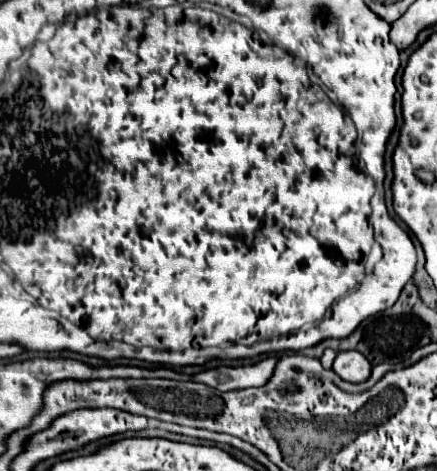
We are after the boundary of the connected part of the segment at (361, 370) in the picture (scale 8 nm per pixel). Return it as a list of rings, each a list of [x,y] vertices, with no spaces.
[[[343,351],[343,353],[337,353],[337,357],[333,361],[333,371],[343,381],[361,383],[361,381],[369,379],[371,363],[359,351]]]

